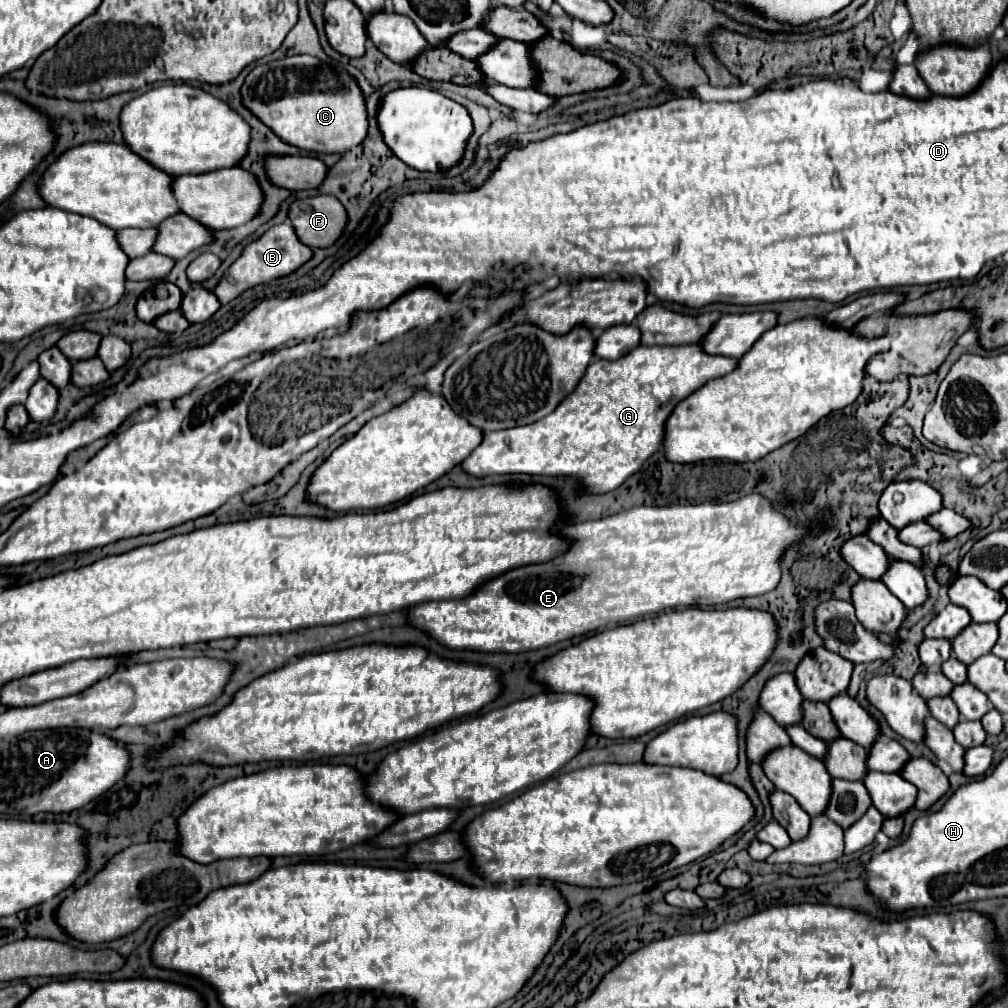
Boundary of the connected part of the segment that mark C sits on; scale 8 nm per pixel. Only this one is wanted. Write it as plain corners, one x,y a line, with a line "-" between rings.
298,54
256,66
242,86
242,102
284,142
316,152
344,154
362,144
368,132
364,94
356,78
342,66
332,66
316,56

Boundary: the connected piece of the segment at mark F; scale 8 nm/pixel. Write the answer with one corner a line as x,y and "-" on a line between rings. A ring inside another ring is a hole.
334,196
298,198
290,206
290,220
298,238
310,248
332,246
348,224
348,212

